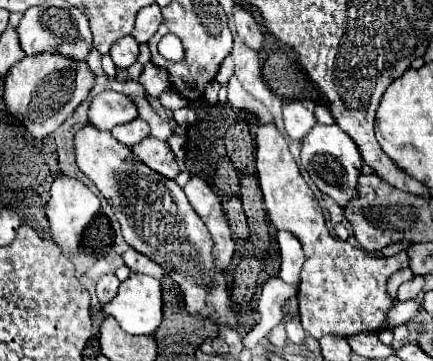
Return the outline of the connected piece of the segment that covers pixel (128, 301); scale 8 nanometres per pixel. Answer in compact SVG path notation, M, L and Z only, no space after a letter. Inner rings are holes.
M131 274L103 310L129 334L153 334L163 322L161 284L147 274Z

